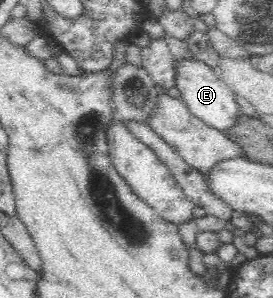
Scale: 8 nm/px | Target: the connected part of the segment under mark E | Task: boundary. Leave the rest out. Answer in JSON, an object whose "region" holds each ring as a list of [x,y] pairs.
{"region":[[[185,55],[184,58],[173,58],[172,69],[174,69],[174,87],[180,92],[180,101],[186,105],[188,112],[196,118],[203,120],[208,126],[216,130],[226,130],[234,124],[234,118],[238,116],[238,103],[234,99],[234,93],[230,87],[221,79],[217,69],[208,66],[193,55]]]}

